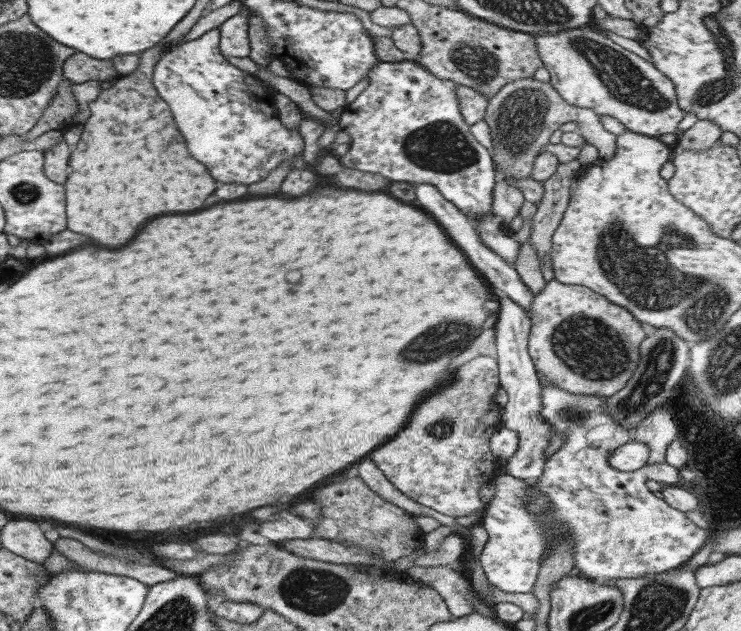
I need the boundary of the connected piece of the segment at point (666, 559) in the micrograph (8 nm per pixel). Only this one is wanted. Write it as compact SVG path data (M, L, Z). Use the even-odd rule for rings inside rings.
M541 382L541 410L539 416L545 424L549 424L552 434L557 432L563 436L563 443L557 451L547 457L543 463L541 475L532 481L519 480L519 484L507 486L495 485L491 501L484 508L481 527L487 531L487 540L478 556L479 564L493 587L505 592L530 593L535 584L539 566L543 558L549 554L549 544L559 540L559 534L567 534L573 540L573 567L579 570L580 576L589 580L604 581L606 579L632 579L660 573L681 567L704 543L710 539L709 530L702 530L693 524L681 511L665 504L663 499L656 498L645 487L647 480L663 483L665 486L681 486L679 470L663 462L646 464L642 471L621 472L607 464L609 454L614 448L628 443L632 433L605 413L604 397L597 395L570 394L556 388L551 382ZM543 494L547 506L533 514L531 502L533 496Z

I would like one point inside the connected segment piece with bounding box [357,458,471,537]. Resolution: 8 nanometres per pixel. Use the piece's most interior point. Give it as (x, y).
(367, 471)

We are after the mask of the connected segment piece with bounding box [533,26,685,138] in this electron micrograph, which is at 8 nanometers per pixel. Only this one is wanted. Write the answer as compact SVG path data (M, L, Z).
M592 26L565 29L556 33L535 34L533 40L535 40L534 46L537 49L539 60L549 73L551 87L567 104L593 109L597 115L610 116L625 126L627 131L643 136L656 138L661 134L676 136L679 134L677 123L683 118L685 112L677 106L673 83L651 62L623 50Z

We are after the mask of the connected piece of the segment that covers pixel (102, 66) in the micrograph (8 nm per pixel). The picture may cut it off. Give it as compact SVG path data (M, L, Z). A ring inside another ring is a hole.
M73 54L62 64L62 77L73 84L97 80L97 82L114 80L115 68L109 60L93 60L85 54Z

